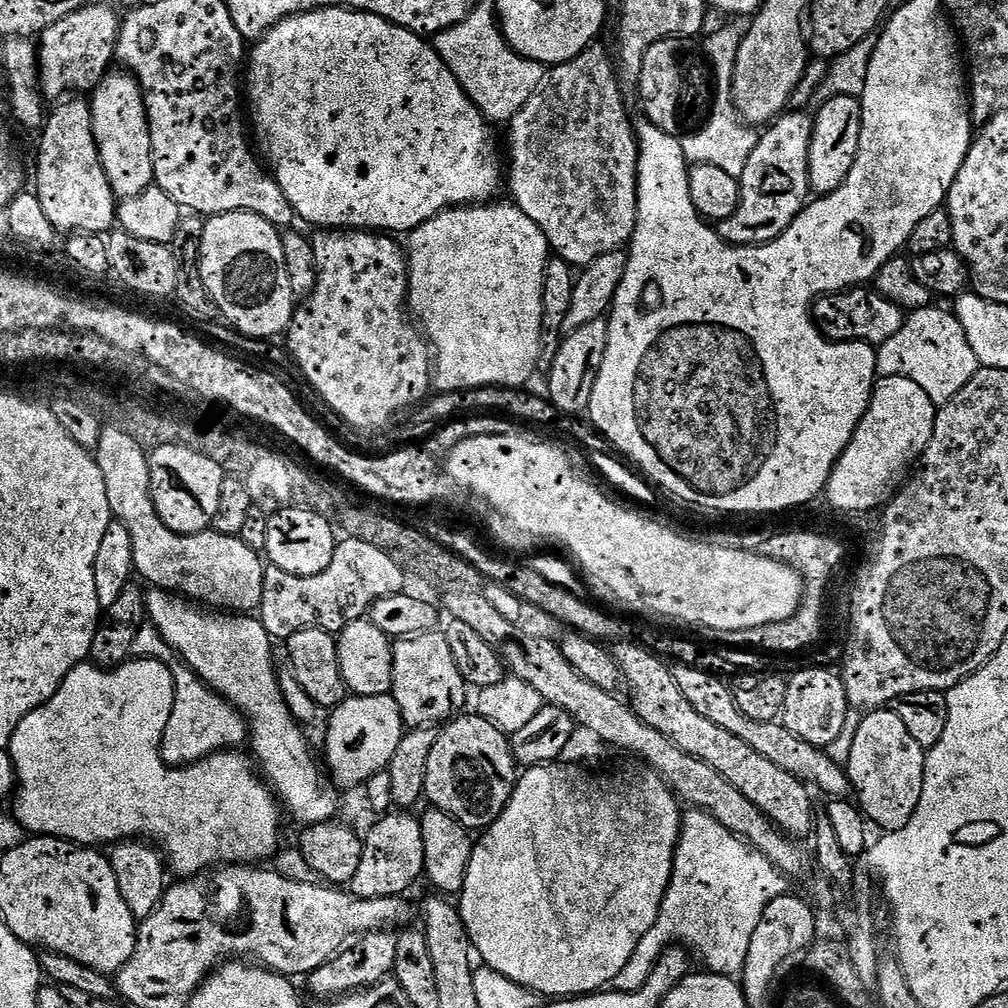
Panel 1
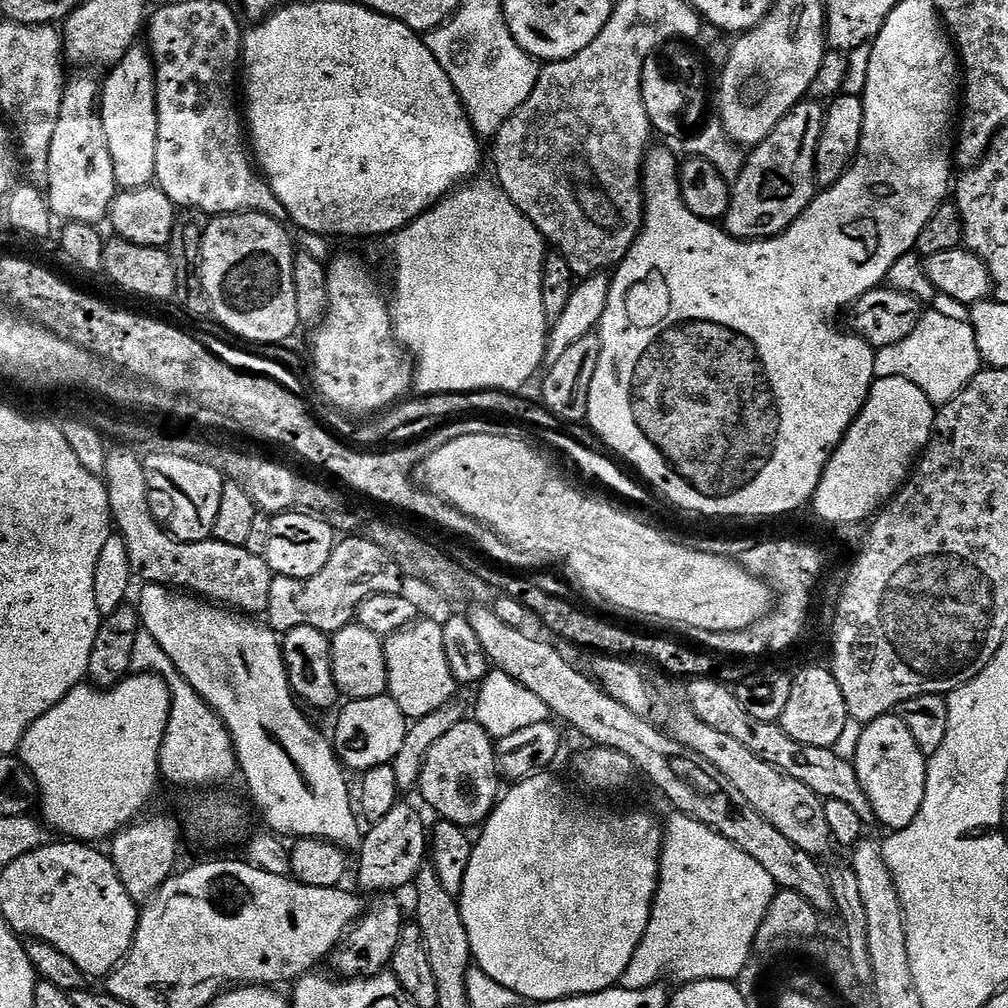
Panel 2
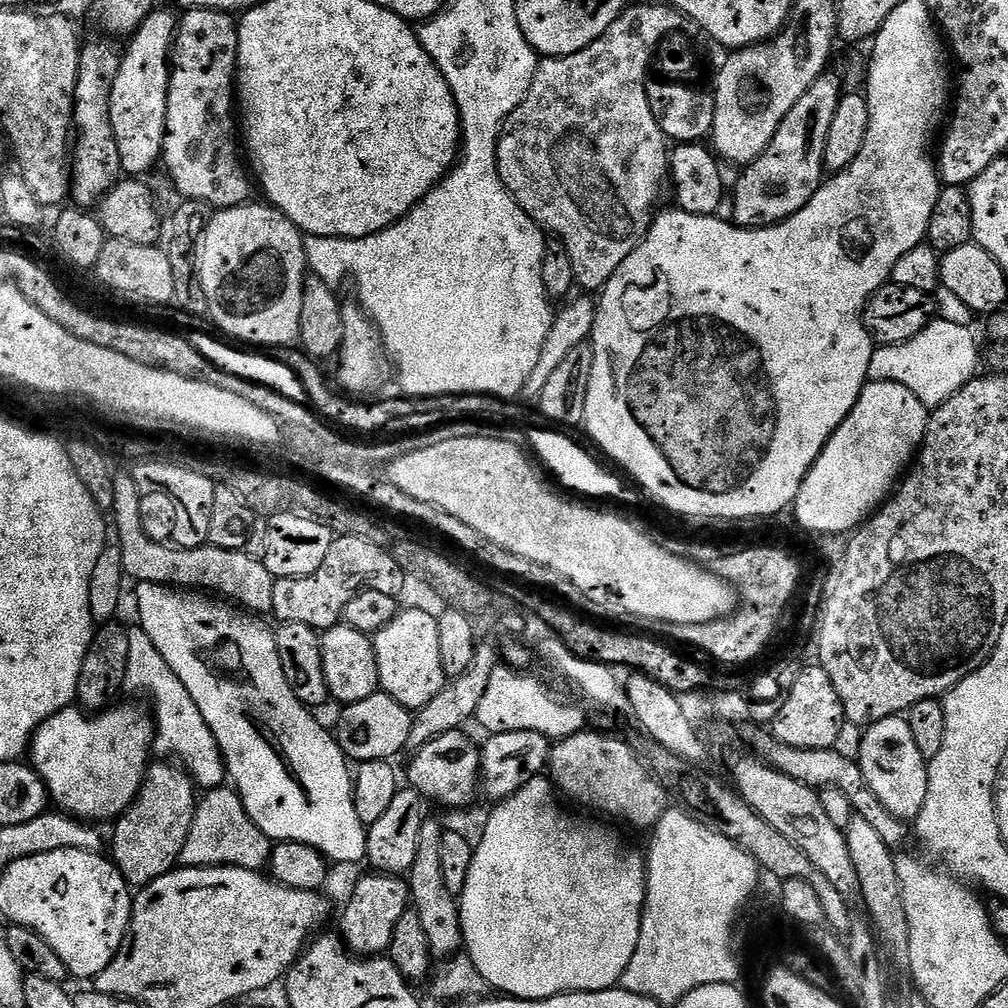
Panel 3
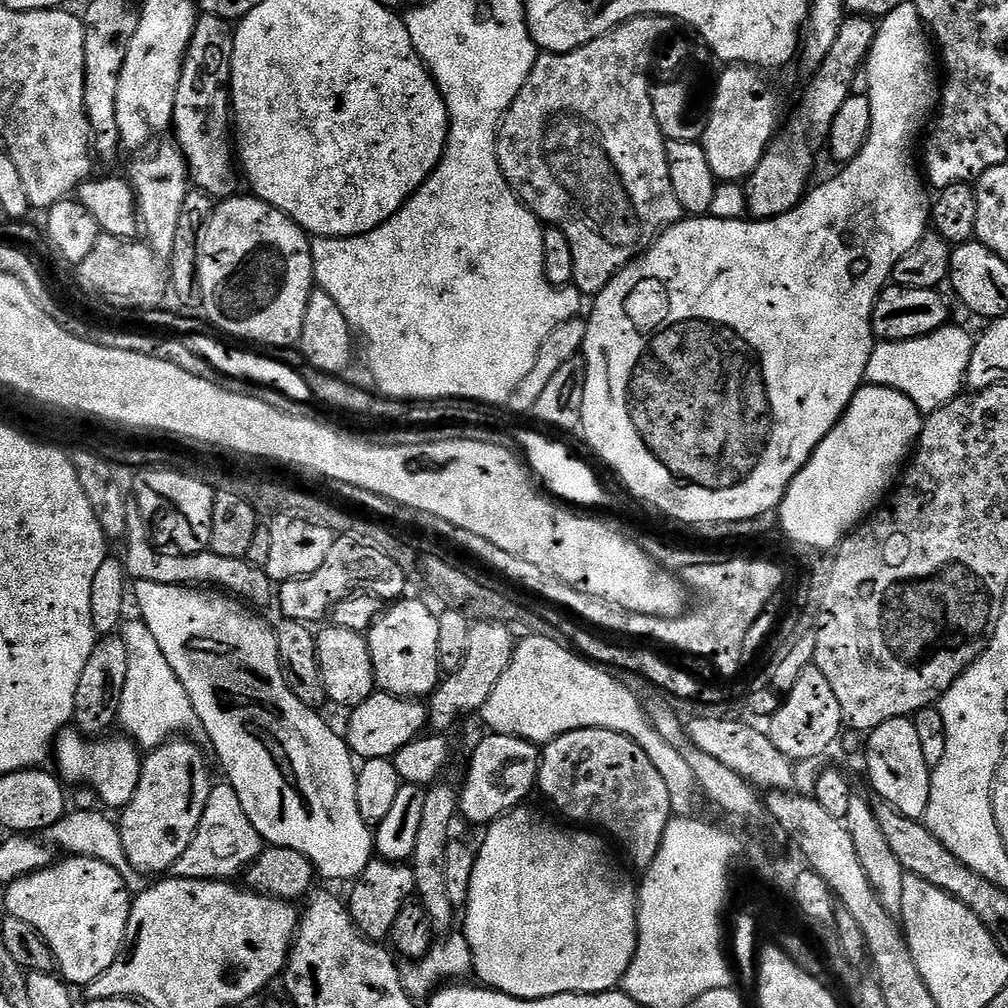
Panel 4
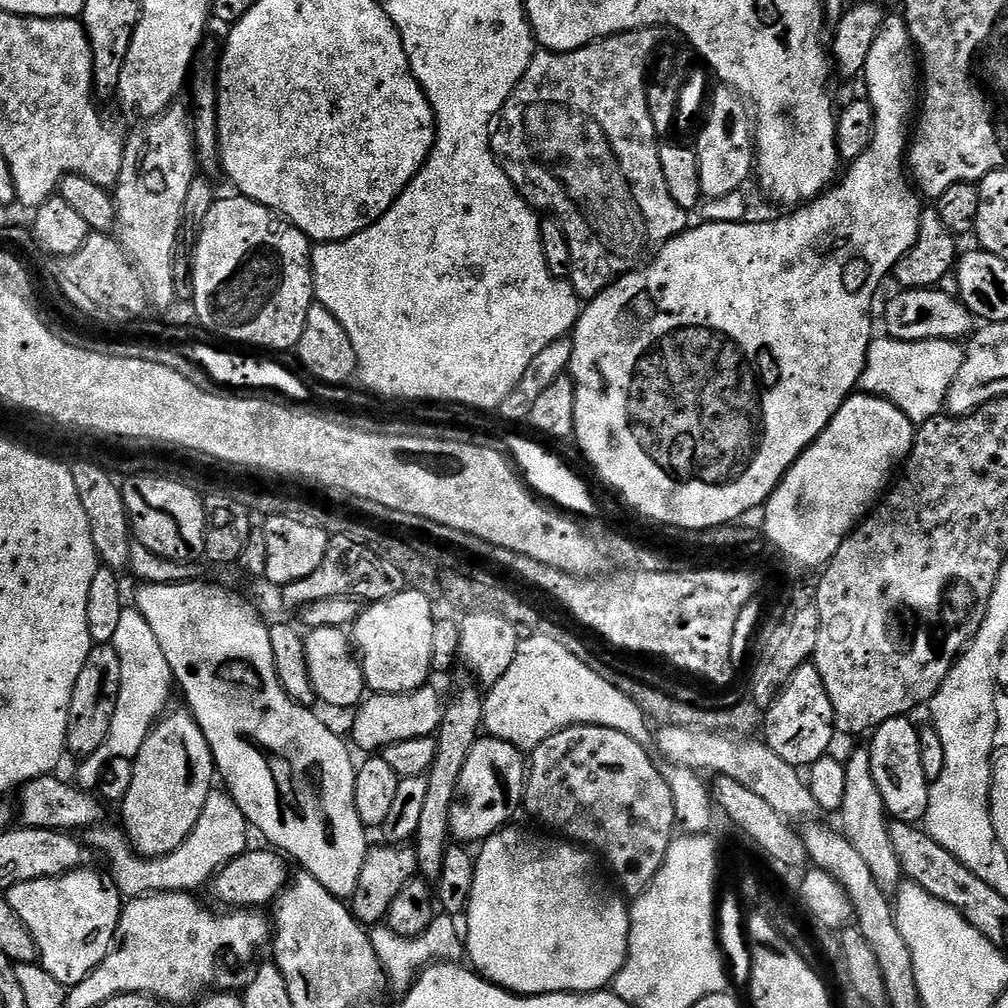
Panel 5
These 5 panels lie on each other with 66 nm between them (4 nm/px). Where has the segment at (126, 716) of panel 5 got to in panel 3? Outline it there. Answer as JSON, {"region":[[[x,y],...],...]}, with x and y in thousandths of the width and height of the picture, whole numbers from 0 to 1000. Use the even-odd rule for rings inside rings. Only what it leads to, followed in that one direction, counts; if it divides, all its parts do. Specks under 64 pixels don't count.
{"region":[[[128,622],[127,632],[129,633],[129,653],[125,653],[123,681],[128,688],[144,687],[151,693],[154,749],[159,749],[156,750],[159,752],[174,752],[199,783],[223,781],[222,750],[218,746],[208,720],[204,720],[204,712],[200,712],[200,704],[192,700],[192,692],[188,692],[188,685],[181,681],[177,669],[169,665],[165,653],[157,649],[153,637],[149,637],[142,623]]]}

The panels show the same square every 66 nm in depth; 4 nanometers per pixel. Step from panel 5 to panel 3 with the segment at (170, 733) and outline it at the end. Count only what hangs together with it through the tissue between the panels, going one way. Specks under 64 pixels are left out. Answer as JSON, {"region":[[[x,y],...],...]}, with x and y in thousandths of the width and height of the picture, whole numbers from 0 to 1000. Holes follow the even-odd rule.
{"region":[[[155,757],[148,761],[134,798],[114,814],[113,820],[115,822],[111,825],[111,833],[109,829],[110,852],[117,864],[123,868],[123,874],[135,883],[144,881],[149,875],[161,871],[165,866],[176,860],[181,843],[185,839],[185,831],[188,831],[190,826],[190,816],[196,797],[196,779],[178,757]]]}

